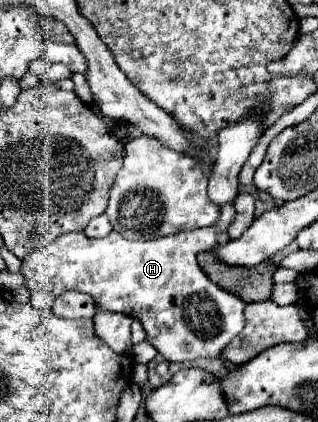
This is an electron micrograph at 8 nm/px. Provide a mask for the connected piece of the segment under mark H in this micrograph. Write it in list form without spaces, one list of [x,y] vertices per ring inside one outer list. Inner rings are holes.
[[[234,204],[221,207],[219,224],[211,228],[197,228],[157,240],[125,240],[121,234],[107,234],[105,238],[87,238],[83,232],[69,232],[45,248],[33,250],[21,260],[21,274],[25,276],[27,290],[49,290],[55,296],[67,290],[79,290],[91,294],[103,310],[119,312],[139,320],[147,332],[147,342],[153,344],[165,360],[187,362],[197,358],[221,358],[223,348],[235,338],[245,326],[245,302],[215,286],[199,268],[197,254],[215,248],[217,232],[226,232],[235,216]]]

